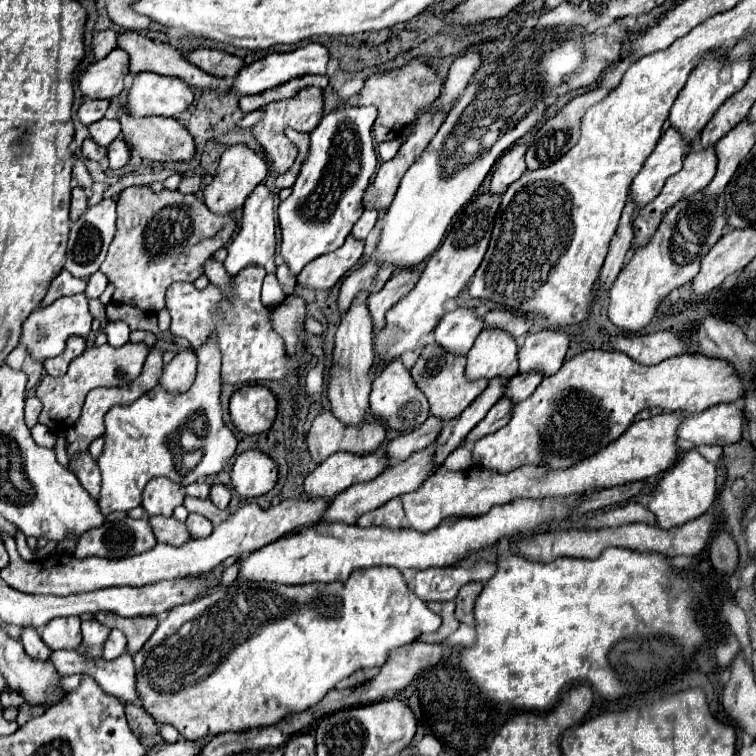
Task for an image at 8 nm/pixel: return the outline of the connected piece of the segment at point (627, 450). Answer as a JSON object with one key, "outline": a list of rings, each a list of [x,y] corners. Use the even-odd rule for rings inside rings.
{"outline":[[[664,412],[648,420],[634,422],[618,440],[608,444],[596,456],[582,460],[566,470],[548,470],[544,466],[524,466],[508,474],[498,474],[486,468],[468,468],[452,472],[446,466],[438,466],[432,476],[414,492],[402,494],[402,504],[410,528],[428,532],[448,516],[484,516],[492,506],[506,504],[514,498],[550,498],[570,496],[580,492],[592,492],[596,488],[620,486],[636,480],[658,476],[672,468],[678,460],[678,426],[684,420],[684,412]]]}

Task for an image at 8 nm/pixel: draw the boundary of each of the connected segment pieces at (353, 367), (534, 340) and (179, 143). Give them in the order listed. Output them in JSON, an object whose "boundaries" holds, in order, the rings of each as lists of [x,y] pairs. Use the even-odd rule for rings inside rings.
{"boundaries":[[[[360,292],[352,308],[344,314],[338,330],[336,330],[336,346],[334,346],[334,360],[336,368],[330,370],[330,382],[328,382],[328,400],[332,414],[342,422],[350,426],[360,426],[368,418],[368,396],[370,396],[370,384],[372,378],[368,376],[374,350],[372,350],[372,318],[368,312],[368,292]]],[[[542,330],[528,334],[524,346],[518,350],[518,372],[538,372],[542,376],[552,376],[562,366],[566,350],[568,336],[560,330]]],[[[124,110],[124,112],[120,112],[118,122],[122,124],[124,140],[132,148],[134,158],[148,160],[148,162],[172,162],[172,160],[182,162],[182,160],[190,160],[194,156],[194,140],[188,134],[188,130],[178,124],[176,118],[164,118],[164,116],[136,118]]]]}

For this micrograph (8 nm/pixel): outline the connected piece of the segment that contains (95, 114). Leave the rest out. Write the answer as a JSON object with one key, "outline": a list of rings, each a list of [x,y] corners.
{"outline":[[[86,100],[80,108],[78,108],[78,120],[82,124],[92,124],[100,118],[104,118],[104,112],[108,110],[108,100]]]}

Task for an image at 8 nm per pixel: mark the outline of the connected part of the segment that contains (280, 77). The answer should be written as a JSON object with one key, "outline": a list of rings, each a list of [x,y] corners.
{"outline":[[[316,42],[306,44],[306,46],[302,46],[294,52],[284,52],[284,54],[274,52],[274,54],[268,54],[266,58],[262,58],[262,60],[256,60],[254,64],[246,66],[244,70],[240,70],[238,76],[234,78],[232,88],[234,88],[234,92],[238,92],[242,96],[244,94],[260,94],[260,92],[266,92],[266,90],[276,88],[280,84],[286,84],[294,78],[302,78],[302,76],[308,76],[308,74],[326,74],[328,60],[330,60],[328,50],[322,44],[316,44]]]}

